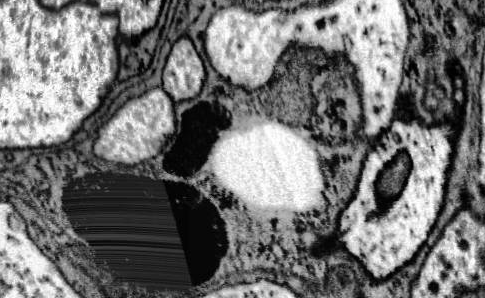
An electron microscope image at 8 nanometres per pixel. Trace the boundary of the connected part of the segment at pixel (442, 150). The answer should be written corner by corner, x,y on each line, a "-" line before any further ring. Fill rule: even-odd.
417,118
393,120
391,128
381,134
373,150
367,154
359,184
345,210
339,214
335,234
339,238
339,248
359,260
373,280
387,280
401,266
411,262
419,248
425,244
427,234
433,228
443,206
445,180
453,154
453,136
455,124
425,128
-
399,154
409,156
409,172
403,182
401,194
393,202
385,202
385,206
381,208
375,184
381,172
391,166

